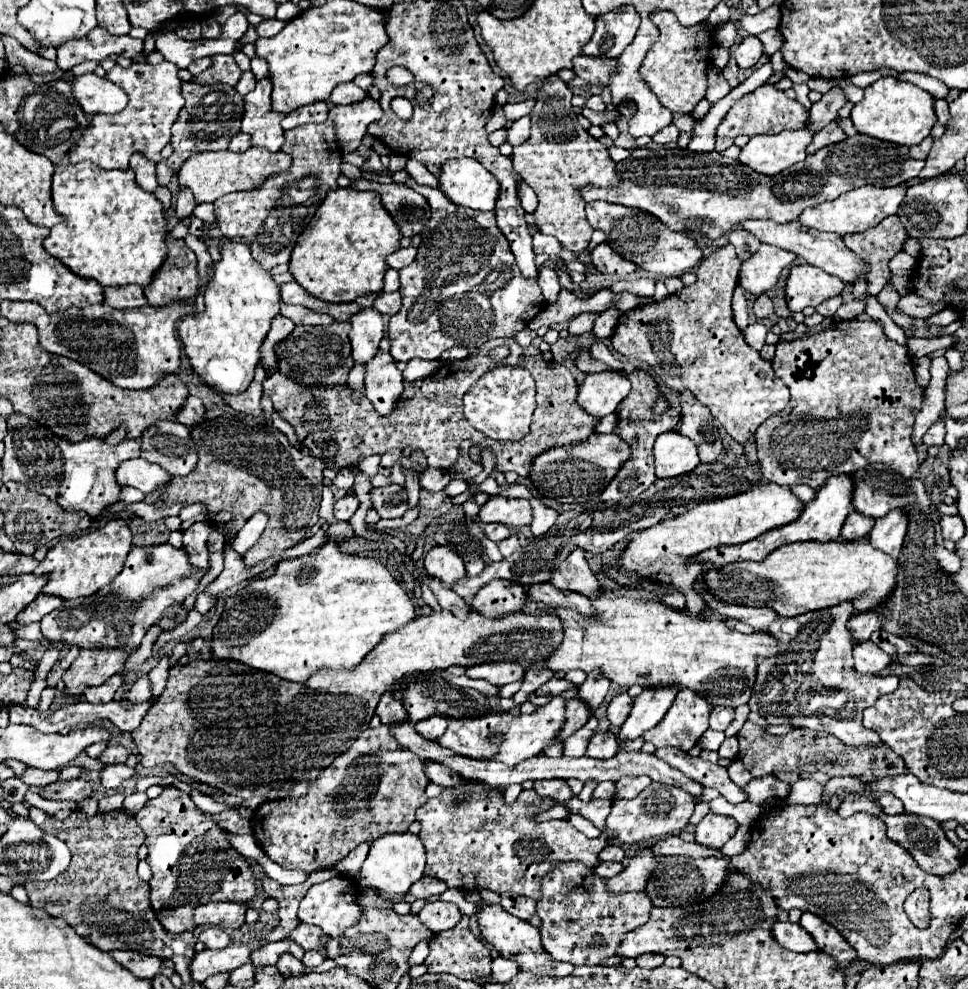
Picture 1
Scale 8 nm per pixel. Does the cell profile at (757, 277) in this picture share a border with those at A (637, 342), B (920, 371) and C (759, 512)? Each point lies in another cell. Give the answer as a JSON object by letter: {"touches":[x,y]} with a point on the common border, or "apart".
{"A":{"touches":[738,274]},"B":"apart","C":"apart"}

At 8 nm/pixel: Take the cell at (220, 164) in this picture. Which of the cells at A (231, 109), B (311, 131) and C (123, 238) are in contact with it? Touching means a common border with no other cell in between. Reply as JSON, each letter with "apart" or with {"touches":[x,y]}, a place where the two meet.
{"A":{"touches":[199,152]},"B":{"touches":[265,179]},"C":"apart"}

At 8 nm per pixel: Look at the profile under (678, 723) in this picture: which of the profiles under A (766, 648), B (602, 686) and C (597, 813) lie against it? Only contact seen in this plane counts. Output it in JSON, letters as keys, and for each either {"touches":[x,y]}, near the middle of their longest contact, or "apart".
{"A":{"touches":[699,694]},"B":"apart","C":"apart"}

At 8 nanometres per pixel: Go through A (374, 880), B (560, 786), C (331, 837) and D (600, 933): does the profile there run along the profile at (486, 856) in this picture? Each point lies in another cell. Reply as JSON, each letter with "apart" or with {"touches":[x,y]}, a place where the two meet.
{"A":{"touches":[425,853]},"B":{"touches":[543,797]},"C":{"touches":[419,807]},"D":{"touches":[553,869]}}

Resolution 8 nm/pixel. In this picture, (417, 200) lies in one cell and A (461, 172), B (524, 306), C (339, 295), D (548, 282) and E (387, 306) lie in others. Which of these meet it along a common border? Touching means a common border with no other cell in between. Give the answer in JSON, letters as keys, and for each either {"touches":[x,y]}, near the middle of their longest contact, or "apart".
{"A":"apart","B":{"touches":[420,195]},"C":{"touches":[382,205]},"D":"apart","E":"apart"}

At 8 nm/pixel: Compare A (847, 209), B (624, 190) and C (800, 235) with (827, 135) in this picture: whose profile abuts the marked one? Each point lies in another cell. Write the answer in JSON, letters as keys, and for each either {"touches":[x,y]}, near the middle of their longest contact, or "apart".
{"A":"apart","B":{"touches":[827,145]},"C":"apart"}

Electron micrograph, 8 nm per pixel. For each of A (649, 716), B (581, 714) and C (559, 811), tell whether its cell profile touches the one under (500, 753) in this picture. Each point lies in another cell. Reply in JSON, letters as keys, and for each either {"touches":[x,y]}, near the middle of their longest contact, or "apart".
{"A":"apart","B":{"touches":[563,721]},"C":"apart"}

